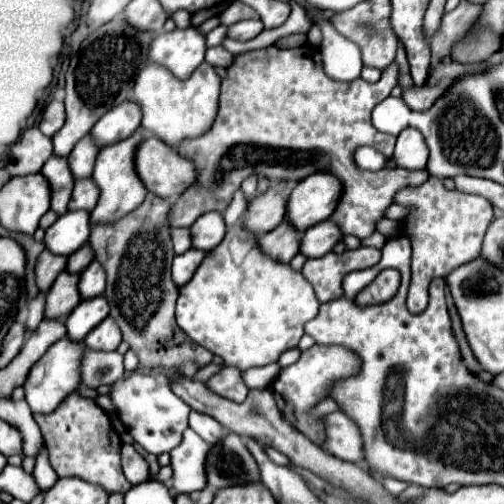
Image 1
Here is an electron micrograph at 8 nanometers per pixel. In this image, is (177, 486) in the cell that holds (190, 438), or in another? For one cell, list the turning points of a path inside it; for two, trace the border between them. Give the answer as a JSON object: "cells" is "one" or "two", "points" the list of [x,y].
{"cells":"one","points":[[192,460]]}

